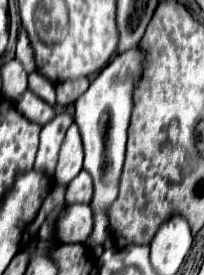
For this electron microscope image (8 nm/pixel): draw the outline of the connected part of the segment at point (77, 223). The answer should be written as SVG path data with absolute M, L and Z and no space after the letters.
M70 204L62 218L58 220L58 234L62 234L62 244L86 242L92 230L92 210L88 204Z

